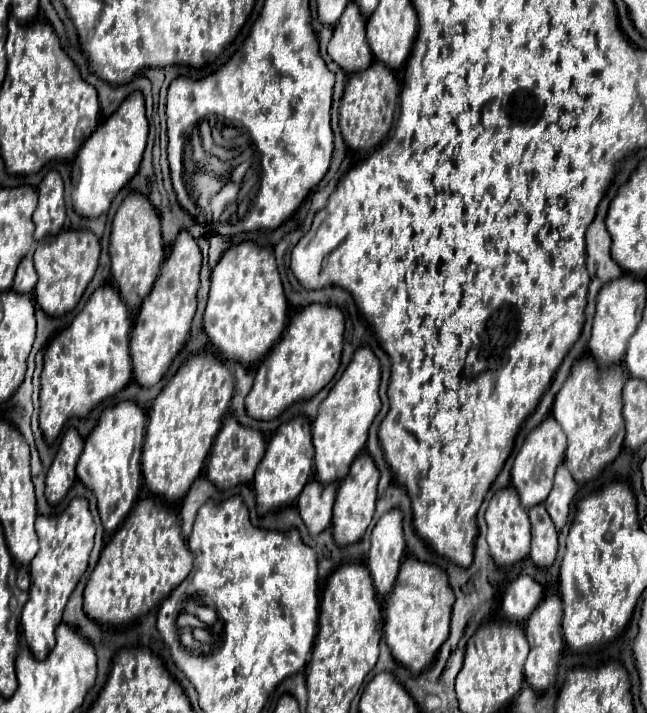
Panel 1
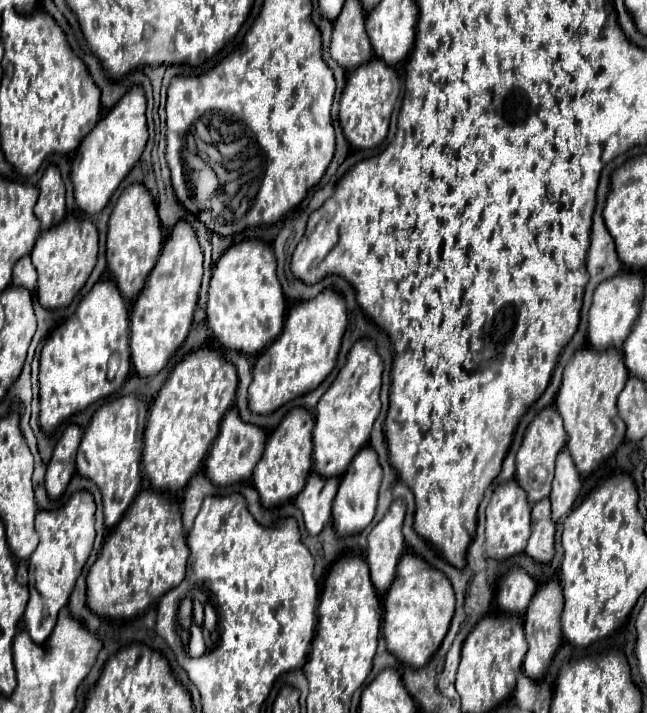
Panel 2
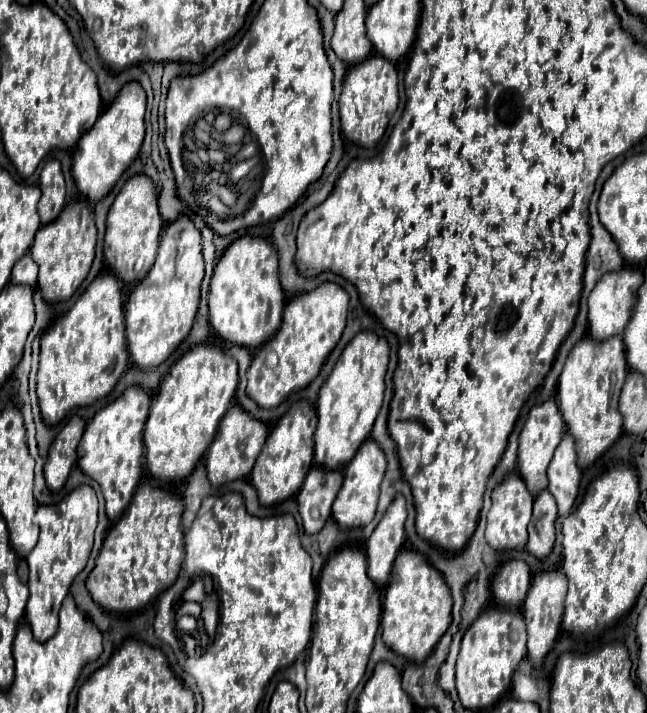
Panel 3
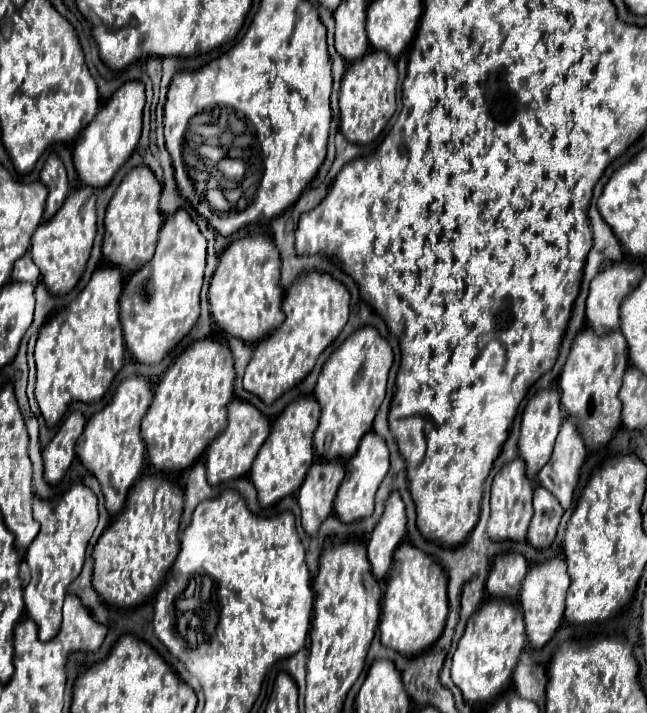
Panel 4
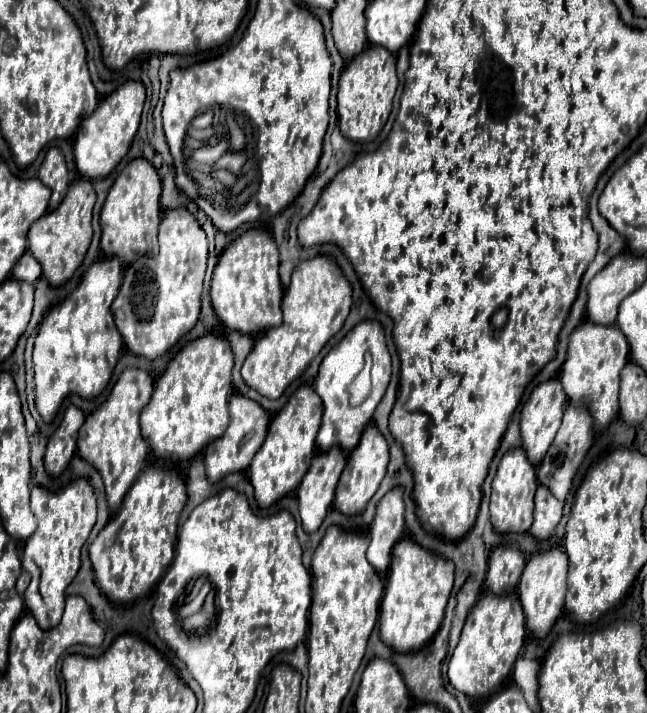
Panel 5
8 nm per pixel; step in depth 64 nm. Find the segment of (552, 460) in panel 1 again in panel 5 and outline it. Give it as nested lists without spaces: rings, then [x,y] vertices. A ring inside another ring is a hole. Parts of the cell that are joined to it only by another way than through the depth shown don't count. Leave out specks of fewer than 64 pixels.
[[[548,380],[538,384],[522,408],[520,432],[522,432],[522,450],[534,468],[544,460],[554,436],[558,432],[560,420],[564,414],[564,390],[560,382]]]

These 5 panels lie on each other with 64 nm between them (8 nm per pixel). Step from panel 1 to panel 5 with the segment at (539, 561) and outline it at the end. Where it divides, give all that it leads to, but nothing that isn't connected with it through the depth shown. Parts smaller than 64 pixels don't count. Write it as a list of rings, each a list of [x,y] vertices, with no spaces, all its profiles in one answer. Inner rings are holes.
[[[542,484],[536,490],[536,498],[534,498],[534,524],[530,528],[530,534],[536,540],[548,540],[554,530],[556,524],[562,518],[562,506],[560,500],[556,500],[552,496],[552,492],[548,492],[548,488],[544,488]]]

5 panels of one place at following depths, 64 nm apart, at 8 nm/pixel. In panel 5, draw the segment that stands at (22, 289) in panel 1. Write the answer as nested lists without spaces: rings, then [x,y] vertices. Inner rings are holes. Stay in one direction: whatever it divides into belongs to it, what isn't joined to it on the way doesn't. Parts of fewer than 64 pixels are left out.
[[[26,252],[12,268],[12,278],[16,278],[16,280],[24,280],[24,282],[34,284],[40,276],[42,276],[42,268],[30,252]]]

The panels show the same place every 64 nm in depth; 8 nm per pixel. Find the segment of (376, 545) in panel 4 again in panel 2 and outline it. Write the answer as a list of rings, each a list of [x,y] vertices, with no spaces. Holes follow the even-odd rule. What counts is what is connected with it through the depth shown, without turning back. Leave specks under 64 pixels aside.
[[[396,500],[388,514],[372,528],[368,534],[368,556],[366,562],[370,566],[372,584],[380,594],[386,594],[394,576],[396,564],[404,552],[404,524],[406,506],[402,500]]]

